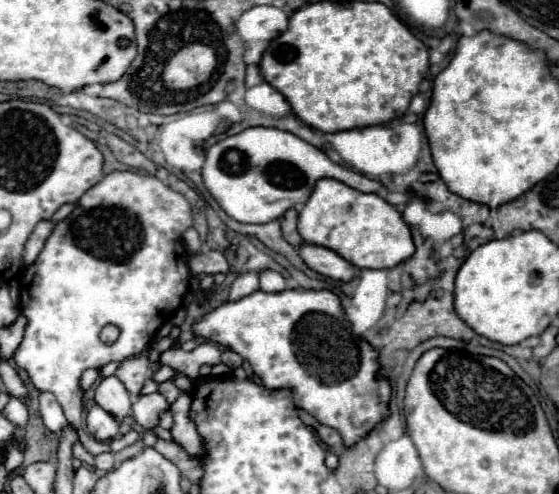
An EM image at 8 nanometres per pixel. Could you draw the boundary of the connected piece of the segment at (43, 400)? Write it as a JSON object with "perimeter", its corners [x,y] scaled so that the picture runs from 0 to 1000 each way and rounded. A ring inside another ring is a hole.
{"perimeter":[[[72,794],[68,814],[72,814],[72,842],[79,850],[79,862],[89,874],[107,874],[122,858],[122,850],[118,850],[100,802],[89,794]]]}

